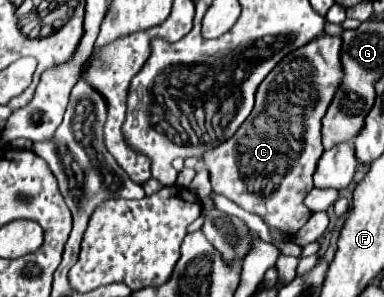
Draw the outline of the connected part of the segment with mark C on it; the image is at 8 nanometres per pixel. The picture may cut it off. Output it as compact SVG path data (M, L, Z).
M322 34L310 44L284 56L282 62L258 86L256 104L252 114L248 116L248 122L244 122L244 126L240 126L240 130L228 142L204 154L204 164L210 170L212 190L216 194L224 194L240 208L246 208L248 212L262 216L268 226L278 228L288 236L298 232L302 224L312 215L312 212L304 206L304 198L312 190L312 174L316 170L316 162L324 152L320 142L322 118L344 76L340 62L340 48L342 48L340 36Z

